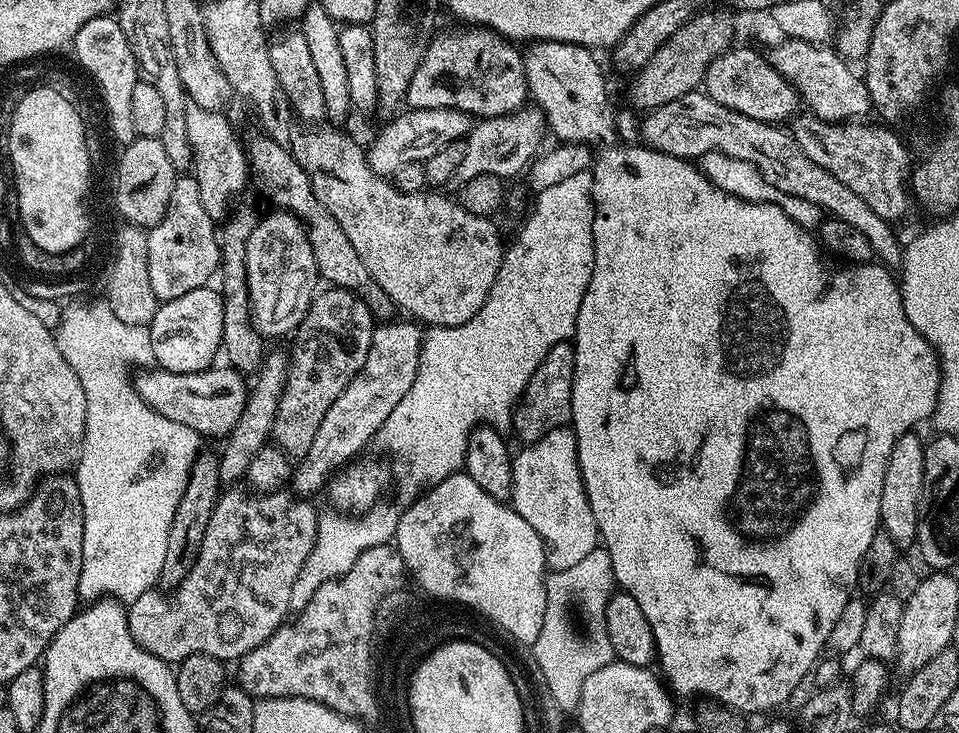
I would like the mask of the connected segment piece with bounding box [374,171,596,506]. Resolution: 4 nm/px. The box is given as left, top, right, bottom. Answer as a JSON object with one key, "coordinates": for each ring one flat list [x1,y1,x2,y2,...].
{"coordinates":[[591,171,565,178,558,182,558,186,539,192,535,199,536,205,525,218,516,241,507,245,504,261,482,310,462,326,433,327,425,335,414,386,410,386,406,398,394,406,390,418,386,418,376,431,375,447,392,455,390,472,394,484,396,480,400,487,401,505,411,504,422,490,441,484,446,477,455,476,463,469,466,446,473,430,481,426,511,429,512,411,523,396,534,370,542,366,542,358,546,358,556,344,571,341,576,335,578,310,594,270,596,207,592,204]]}

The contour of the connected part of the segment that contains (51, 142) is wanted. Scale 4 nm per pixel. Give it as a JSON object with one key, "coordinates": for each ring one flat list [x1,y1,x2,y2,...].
{"coordinates":[[32,92,32,96,24,99,24,104,16,110,16,128,6,128,8,138,8,156,12,159,11,179,16,179,16,208,20,211,20,220,24,223,24,232,29,236,31,243,48,252,68,252,73,248,79,248,76,240,84,244,80,238,80,232,84,232,84,212,80,212,80,196,84,196,84,176,88,176,88,164,84,160,84,140,80,140,80,120,76,120,76,112,56,96,56,92]]}

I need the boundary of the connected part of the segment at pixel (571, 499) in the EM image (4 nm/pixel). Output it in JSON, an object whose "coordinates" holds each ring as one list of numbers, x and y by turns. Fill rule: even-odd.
{"coordinates":[[566,426,555,428,520,451,512,462,511,505,542,538,545,565,551,571,570,569,600,542,578,466,575,433]]}

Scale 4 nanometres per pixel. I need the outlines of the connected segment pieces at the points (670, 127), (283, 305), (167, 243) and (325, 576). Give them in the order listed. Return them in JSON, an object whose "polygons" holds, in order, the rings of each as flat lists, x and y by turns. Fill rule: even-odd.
{"polygons":[[[703,91,682,94,682,98,674,98,674,102,666,102,666,106,658,106,647,113,641,126,644,135,643,143,649,148,665,152,681,158,699,158,707,152,730,154,730,158,742,158,742,162,750,162,762,174,770,186,778,186,786,194,794,194,806,202,814,202,829,217,850,222,854,230,862,230,870,242,875,259,885,266,899,265,902,260,902,240,896,237,891,223,883,220,850,186,842,186,834,174,822,170,798,146,791,131,783,127,767,124,754,118,746,118,746,114,738,114,718,102,714,102]],[[272,210,269,216,261,215,246,246,246,286,256,333,261,338,291,337,302,318,306,318,320,283,320,271,312,257,308,230,300,217,287,210]],[[177,175,174,194,170,194,170,206,162,222,158,222,148,233,148,261,150,262,150,286,157,301,182,298,190,290,198,290,217,275,220,267,220,245,218,224,206,214,202,197,198,194,195,175]],[[390,508,379,510,372,510,362,515,345,514,343,511,331,510,332,512,321,511,317,515,317,540,314,542,313,556,306,558,306,566,302,566,302,574,298,574,298,582,294,582,292,603,297,609,307,606,313,594,328,580,344,576,350,570,350,566,354,566,354,562,367,548,387,544,395,537,397,511],[336,528,344,528,340,532,340,536,344,540,328,540,335,534]]]}

